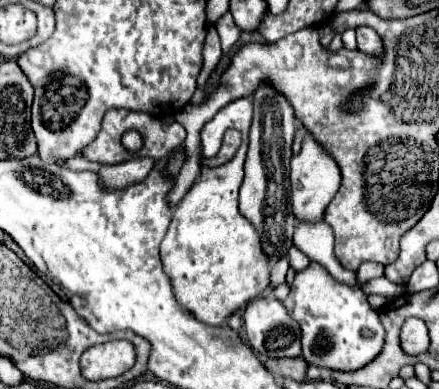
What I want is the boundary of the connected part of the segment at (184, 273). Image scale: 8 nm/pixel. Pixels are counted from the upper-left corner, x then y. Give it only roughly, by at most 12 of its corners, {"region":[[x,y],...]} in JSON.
{"region":[[251,98],[201,128],[213,158],[243,142],[173,210],[161,264],[177,302],[209,326],[269,286],[257,232],[237,210]]}

